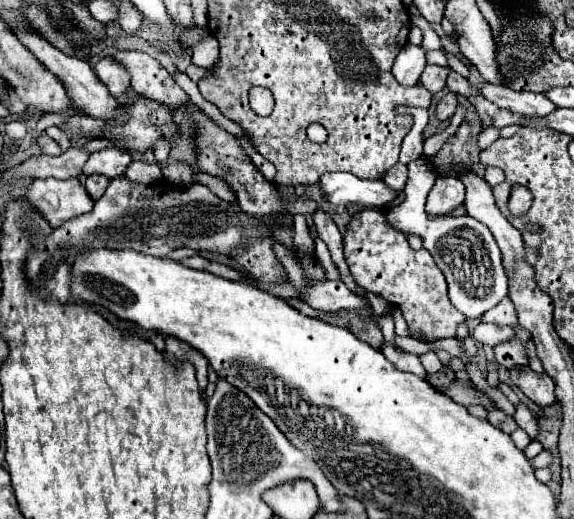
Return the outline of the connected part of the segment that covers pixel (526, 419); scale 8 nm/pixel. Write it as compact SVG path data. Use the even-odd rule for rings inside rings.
M521 401L519 405L515 405L515 415L513 415L513 417L515 417L517 425L519 425L521 429L525 429L531 439L537 437L537 423L535 423L535 417L533 417L533 413L529 411L529 407L527 407L523 401Z

